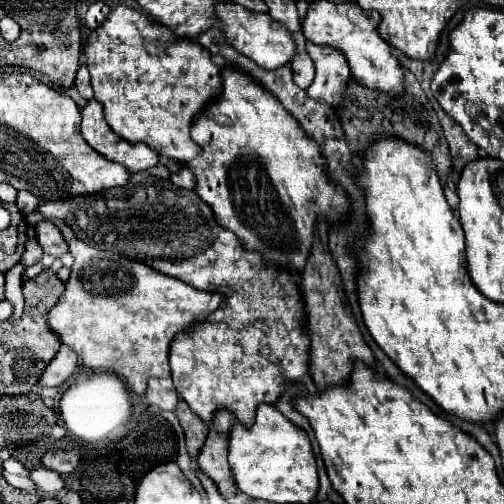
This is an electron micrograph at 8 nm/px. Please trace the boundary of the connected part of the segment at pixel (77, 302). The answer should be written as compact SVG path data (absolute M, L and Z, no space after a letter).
M79 239L67 241L75 263L71 267L71 277L65 285L65 293L59 297L55 307L49 311L49 327L61 335L61 341L77 351L81 365L91 369L111 369L117 373L133 393L141 395L147 389L151 377L171 377L169 369L169 345L175 335L191 331L199 321L203 323L211 311L215 311L223 295L211 291L199 291L181 279L167 277L147 263L137 259L127 259L123 255L97 251Z

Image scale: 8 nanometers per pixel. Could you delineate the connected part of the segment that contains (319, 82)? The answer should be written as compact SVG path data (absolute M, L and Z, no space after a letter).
M306 39L307 53L315 61L315 81L309 85L307 95L315 101L321 101L333 109L343 107L345 87L349 83L351 71L343 53L331 47L321 47Z

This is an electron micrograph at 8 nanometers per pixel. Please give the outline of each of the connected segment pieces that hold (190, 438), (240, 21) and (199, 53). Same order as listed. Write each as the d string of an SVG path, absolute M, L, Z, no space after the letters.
M179 401L175 413L185 429L185 435L187 435L187 451L195 459L195 453L199 453L199 449L203 447L203 441L207 439L209 427L203 425L203 421L189 409L189 405L185 401Z
M225 1L225 3L217 5L215 11L219 13L217 17L221 19L221 25L223 25L223 31L225 31L227 41L239 53L243 53L249 59L253 59L257 65L261 65L265 69L279 69L279 67L291 63L293 57L297 55L293 33L283 23L271 19L271 15L249 11L249 9L241 7L237 3L231 3L231 1Z
M117 5L107 19L85 37L83 55L87 59L87 69L91 73L91 85L95 99L105 107L105 119L111 129L129 143L143 141L161 155L167 155L179 163L187 163L201 149L191 141L189 127L193 115L197 115L209 101L219 95L221 89L221 71L213 63L211 53L201 47L195 39L173 37L171 29L151 21L141 11Z

